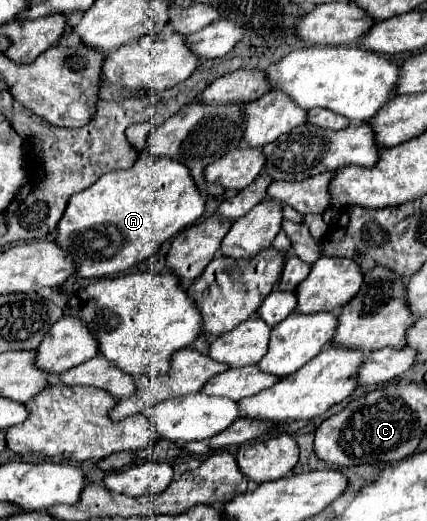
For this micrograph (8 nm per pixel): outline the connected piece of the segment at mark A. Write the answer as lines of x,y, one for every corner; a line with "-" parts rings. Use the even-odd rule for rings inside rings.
141,152
129,170
103,174
93,186
71,196
59,222
57,242
73,252
77,276
119,274
155,254
171,236
195,224
205,210
205,200
207,196
199,192
183,162
149,158
149,154

